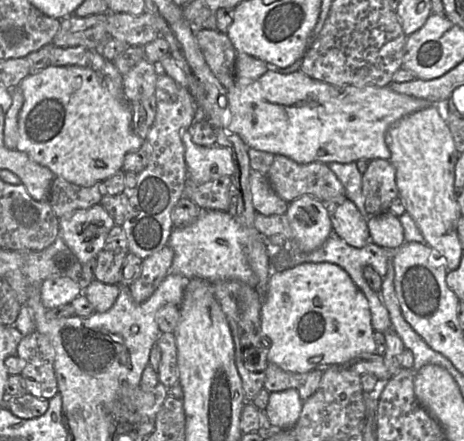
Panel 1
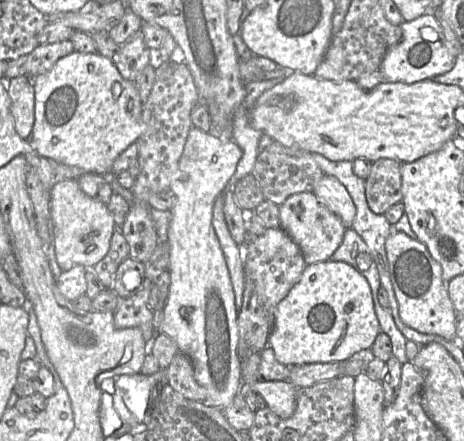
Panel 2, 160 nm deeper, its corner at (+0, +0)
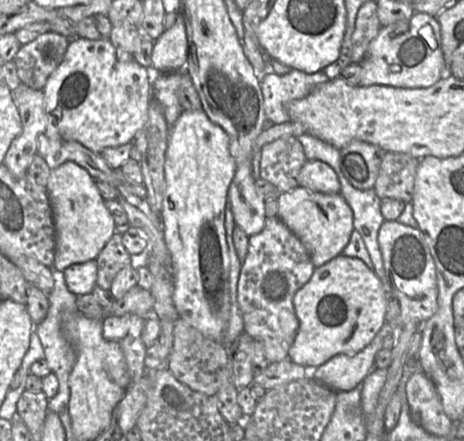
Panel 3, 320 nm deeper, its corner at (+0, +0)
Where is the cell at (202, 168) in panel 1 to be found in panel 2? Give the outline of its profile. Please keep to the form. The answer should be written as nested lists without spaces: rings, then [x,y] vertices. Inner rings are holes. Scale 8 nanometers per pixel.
[[[192,126],[179,160],[176,177],[170,186],[175,195],[168,228],[170,286],[160,332],[170,336],[179,352],[190,358],[194,377],[207,392],[203,403],[220,410],[225,410],[238,394],[242,374],[238,357],[239,330],[235,296],[227,263],[212,225],[212,217],[214,202],[228,186],[241,156],[242,151],[233,139],[221,140]]]

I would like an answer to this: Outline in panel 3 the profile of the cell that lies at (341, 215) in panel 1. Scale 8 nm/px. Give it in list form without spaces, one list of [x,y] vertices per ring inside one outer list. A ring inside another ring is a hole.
[[[319,160],[306,161],[300,170],[298,183],[303,188],[324,194],[339,194],[341,191],[334,170]]]

